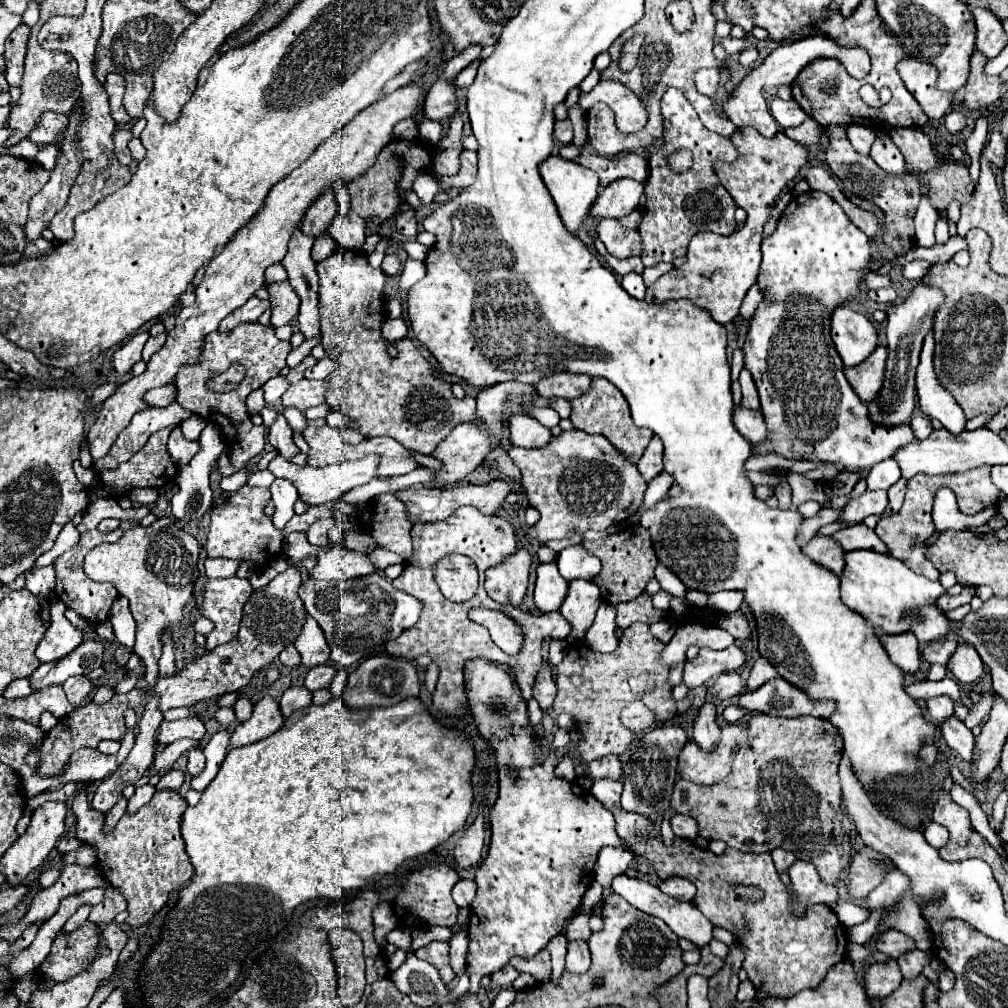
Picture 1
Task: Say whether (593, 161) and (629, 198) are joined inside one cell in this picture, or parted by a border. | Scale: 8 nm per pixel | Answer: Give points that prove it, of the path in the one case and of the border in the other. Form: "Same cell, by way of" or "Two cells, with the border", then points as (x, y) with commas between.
Two cells, with the border (600, 188), (610, 185), (611, 183), (613, 183), (613, 181), (618, 181), (619, 179), (624, 178), (627, 178), (628, 180), (642, 182)

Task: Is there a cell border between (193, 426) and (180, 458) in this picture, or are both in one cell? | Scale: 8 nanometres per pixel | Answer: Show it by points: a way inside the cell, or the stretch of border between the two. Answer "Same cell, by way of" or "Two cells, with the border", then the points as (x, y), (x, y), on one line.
Two cells, with the border (180, 426), (181, 431), (183, 432), (183, 437), (185, 437), (185, 439), (191, 441), (199, 440)

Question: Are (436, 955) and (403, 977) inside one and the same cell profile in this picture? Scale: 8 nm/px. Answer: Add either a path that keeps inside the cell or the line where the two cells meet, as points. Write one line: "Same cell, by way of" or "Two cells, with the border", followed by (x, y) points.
Two cells, with the border (414, 952), (420, 960), (428, 961), (431, 965), (434, 965), (443, 983), (451, 987)

